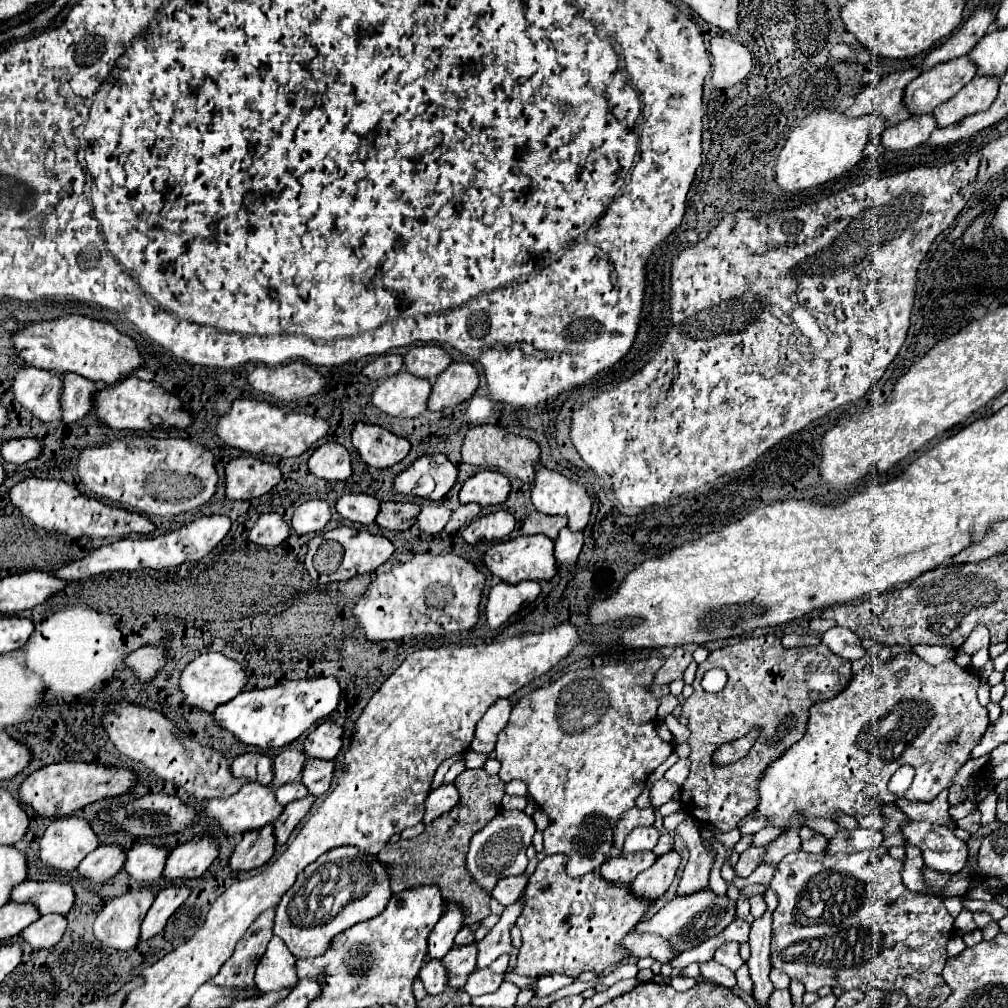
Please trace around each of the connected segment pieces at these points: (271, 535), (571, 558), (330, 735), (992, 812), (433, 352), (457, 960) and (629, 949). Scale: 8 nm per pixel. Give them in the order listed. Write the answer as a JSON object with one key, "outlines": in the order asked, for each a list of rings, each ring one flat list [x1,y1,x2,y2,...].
{"outlines":[[[262,514,254,528,250,530,250,540,260,546,278,546,290,534,290,526,280,514]],[[562,528,556,538,556,550,554,550,558,564,574,564,578,560,582,544,584,544,582,532,570,532,568,528]],[[332,722,318,724,304,740,304,754,316,760,334,760,342,746,342,728]],[[993,793,980,802,979,810,982,813,982,826,987,826,996,819,997,798,996,793]],[[414,346,404,354,404,368,430,382,434,382,450,364,452,356,442,346]],[[476,944,468,946,454,946,444,958,444,966,448,966,450,972,450,982,448,986,452,988,462,988,466,984,466,978,476,970,476,960,478,960,478,948]],[[634,932,624,936,624,940,620,942,620,948,628,954,628,958,652,956,652,958,656,958,662,964,666,964,668,960,678,956,678,952,674,952,672,946,668,946,668,942,662,942,662,938,634,934]]]}

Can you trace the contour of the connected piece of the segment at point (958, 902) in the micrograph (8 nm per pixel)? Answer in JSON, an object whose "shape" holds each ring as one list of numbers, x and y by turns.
{"shape":[[934,894,936,898,940,898,944,902,944,906,948,908,948,912,956,918,962,910,962,896,942,896,942,894]]}

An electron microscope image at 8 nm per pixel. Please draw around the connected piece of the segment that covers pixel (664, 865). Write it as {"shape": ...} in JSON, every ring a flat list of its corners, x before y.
{"shape":[[676,850,660,856,652,868,636,876,636,880,630,886,632,896,636,896,638,900,646,900,646,902,658,900,672,884,678,864,680,864,680,854]]}

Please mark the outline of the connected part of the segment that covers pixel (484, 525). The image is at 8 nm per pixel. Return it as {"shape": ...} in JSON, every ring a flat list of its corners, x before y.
{"shape":[[496,510,486,516,476,518,468,528,462,532,468,544,476,544,480,540,496,540,504,538,514,530,514,516,506,510]]}

